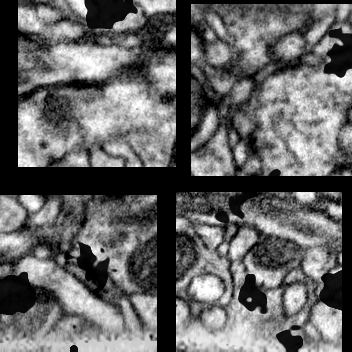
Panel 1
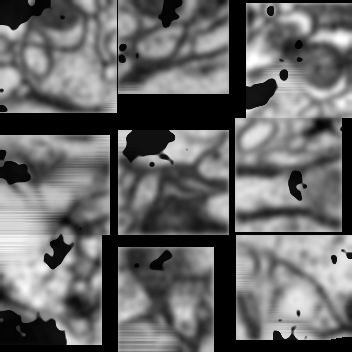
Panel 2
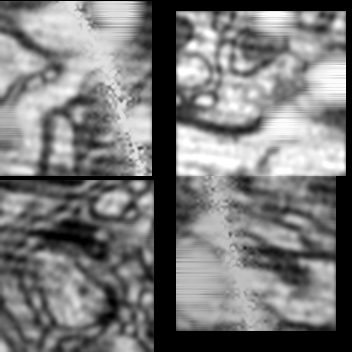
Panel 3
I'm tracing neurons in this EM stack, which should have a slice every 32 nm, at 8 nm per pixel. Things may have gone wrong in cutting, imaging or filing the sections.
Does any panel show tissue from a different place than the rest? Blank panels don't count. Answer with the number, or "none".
none

